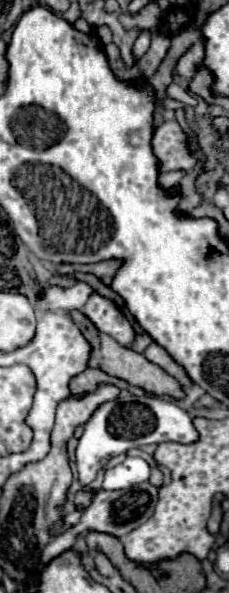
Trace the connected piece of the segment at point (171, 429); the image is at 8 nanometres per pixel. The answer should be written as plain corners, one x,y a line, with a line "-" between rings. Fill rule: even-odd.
124,392
114,402
102,404
84,424
84,434
78,440
76,448
76,470
80,486
86,488
112,456
144,444
160,444
170,440
180,444
198,442
198,430
194,430
192,416
170,400
156,396
132,396

